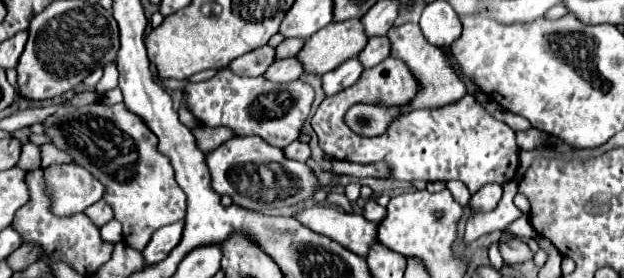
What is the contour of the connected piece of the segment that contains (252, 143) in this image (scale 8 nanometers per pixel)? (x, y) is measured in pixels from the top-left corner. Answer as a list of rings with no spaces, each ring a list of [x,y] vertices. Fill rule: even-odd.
[[[233,136],[231,140],[223,142],[217,150],[213,150],[207,156],[207,166],[211,168],[211,180],[215,184],[215,192],[229,194],[235,204],[243,204],[243,208],[257,208],[257,210],[275,210],[283,206],[293,206],[297,202],[303,202],[311,198],[317,190],[329,192],[329,186],[319,184],[319,178],[315,176],[313,168],[307,166],[305,162],[289,160],[281,148],[267,144],[259,136]],[[259,164],[279,164],[281,170],[285,172],[277,186],[267,188],[263,186],[261,174],[259,174]]]

